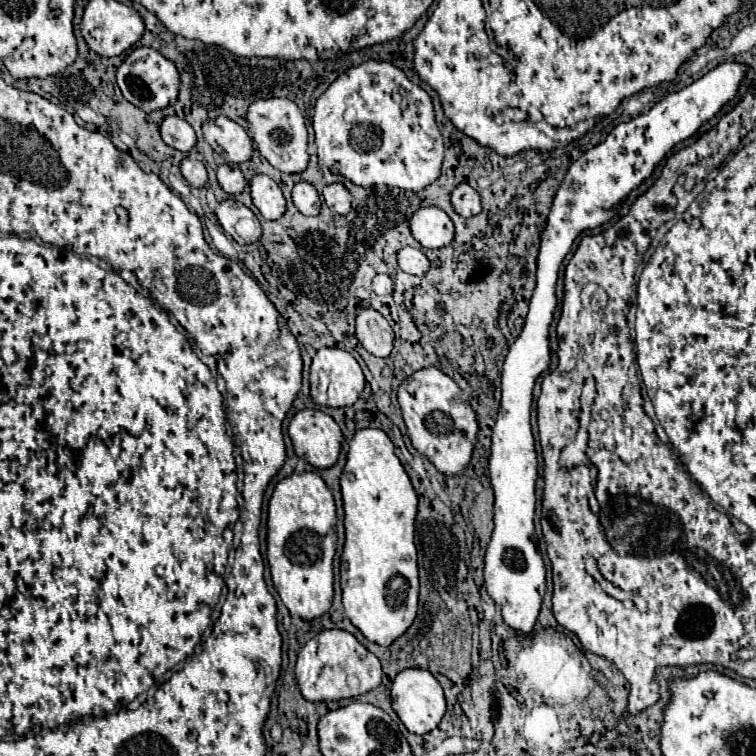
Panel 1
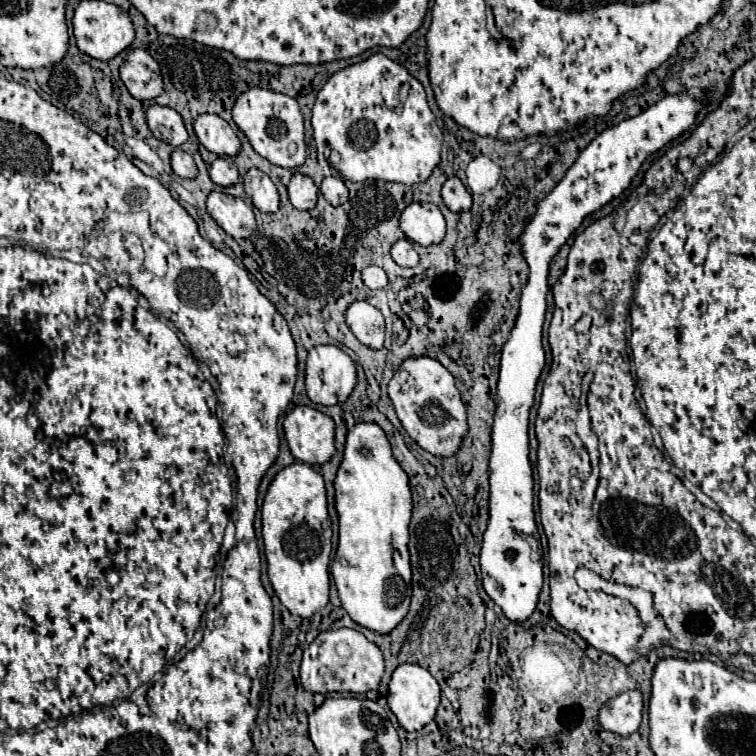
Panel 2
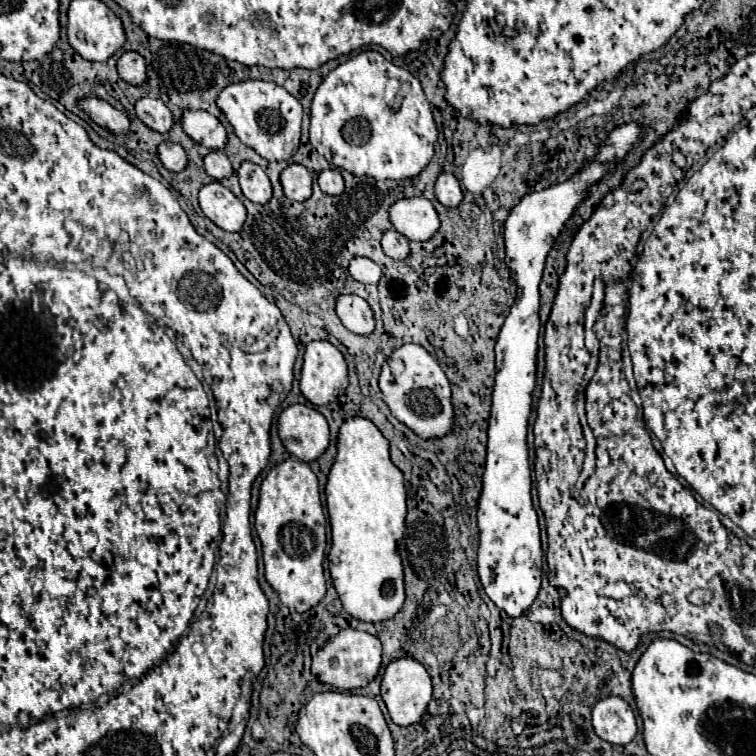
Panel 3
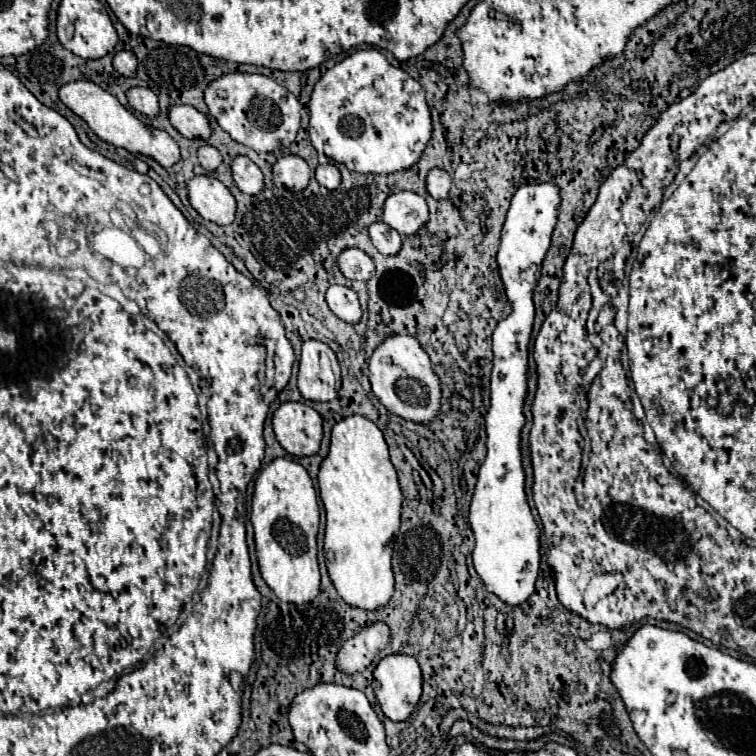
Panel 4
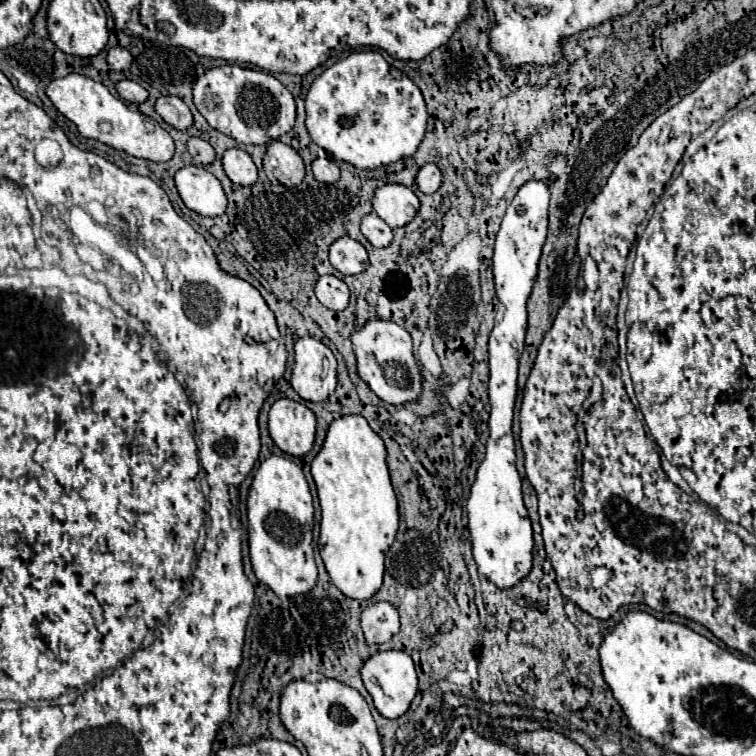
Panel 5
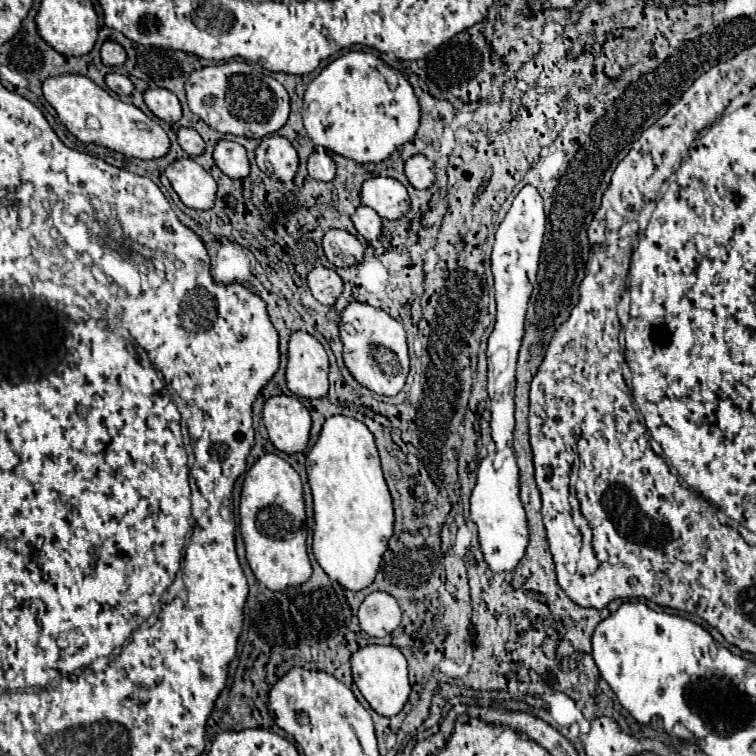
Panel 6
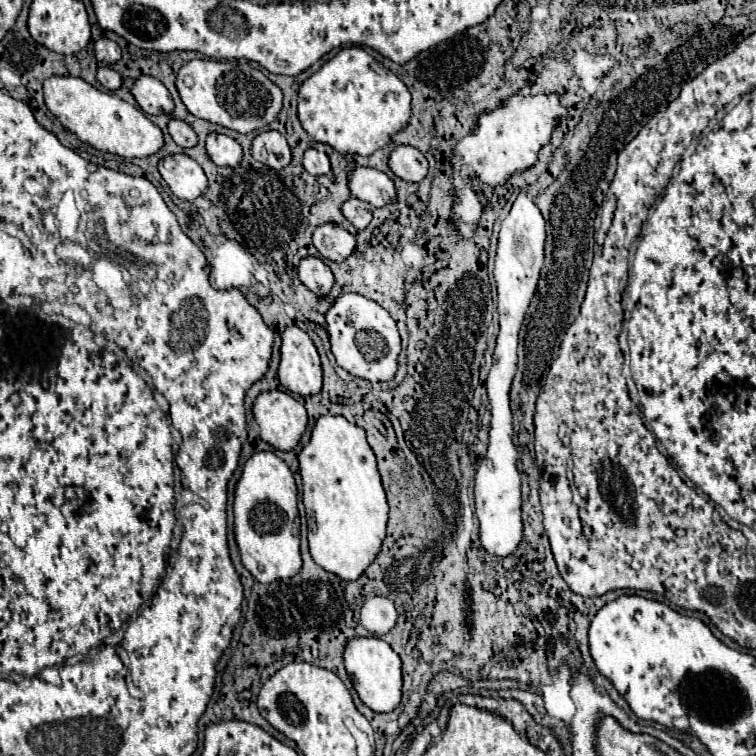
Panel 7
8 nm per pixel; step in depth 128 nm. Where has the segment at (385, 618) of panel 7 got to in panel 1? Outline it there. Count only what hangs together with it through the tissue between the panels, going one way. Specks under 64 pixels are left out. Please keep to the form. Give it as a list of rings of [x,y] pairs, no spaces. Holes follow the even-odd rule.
[[[322,630],[312,640],[308,640],[298,652],[296,682],[300,694],[308,702],[330,702],[330,700],[354,698],[378,688],[380,680],[382,680],[380,660],[372,652],[368,652],[346,630]]]

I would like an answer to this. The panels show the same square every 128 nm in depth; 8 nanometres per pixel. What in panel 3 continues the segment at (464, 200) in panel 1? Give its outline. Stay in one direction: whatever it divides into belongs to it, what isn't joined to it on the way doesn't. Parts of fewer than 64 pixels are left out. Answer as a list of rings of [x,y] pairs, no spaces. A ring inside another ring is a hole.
[[[440,174],[436,180],[436,198],[448,208],[456,208],[462,202],[462,186],[454,174]]]

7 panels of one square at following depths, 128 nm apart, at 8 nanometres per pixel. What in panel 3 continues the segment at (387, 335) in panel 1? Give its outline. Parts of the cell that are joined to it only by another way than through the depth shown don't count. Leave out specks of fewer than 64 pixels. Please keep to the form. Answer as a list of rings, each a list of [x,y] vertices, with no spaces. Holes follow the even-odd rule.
[[[356,294],[340,296],[340,300],[336,302],[336,314],[342,320],[342,324],[354,334],[370,336],[374,332],[376,320],[374,320],[372,308],[364,298]]]

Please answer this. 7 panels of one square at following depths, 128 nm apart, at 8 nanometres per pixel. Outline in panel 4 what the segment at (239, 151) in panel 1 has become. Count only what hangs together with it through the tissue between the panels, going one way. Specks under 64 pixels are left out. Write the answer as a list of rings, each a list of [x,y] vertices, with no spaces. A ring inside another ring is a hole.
[[[176,104],[170,108],[170,122],[184,138],[202,138],[208,140],[212,136],[210,120],[204,112],[198,112],[192,106]]]

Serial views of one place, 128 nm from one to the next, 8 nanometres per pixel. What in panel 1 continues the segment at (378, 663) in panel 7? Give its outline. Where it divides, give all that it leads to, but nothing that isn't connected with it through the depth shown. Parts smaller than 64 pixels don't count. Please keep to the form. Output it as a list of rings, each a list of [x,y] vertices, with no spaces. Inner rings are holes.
[[[408,668],[402,670],[392,684],[392,708],[398,714],[398,718],[402,720],[402,724],[408,728],[408,732],[412,734],[426,734],[430,730],[434,730],[444,712],[446,712],[446,698],[442,692],[440,682],[422,668]]]

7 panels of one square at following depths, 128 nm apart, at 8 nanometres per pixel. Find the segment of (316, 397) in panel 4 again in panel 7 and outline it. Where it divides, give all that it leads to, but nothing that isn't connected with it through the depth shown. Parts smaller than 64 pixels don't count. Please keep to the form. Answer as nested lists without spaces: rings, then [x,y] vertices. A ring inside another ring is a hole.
[[[290,326],[282,332],[280,352],[280,384],[300,396],[318,394],[322,390],[322,368],[312,338],[298,326]]]

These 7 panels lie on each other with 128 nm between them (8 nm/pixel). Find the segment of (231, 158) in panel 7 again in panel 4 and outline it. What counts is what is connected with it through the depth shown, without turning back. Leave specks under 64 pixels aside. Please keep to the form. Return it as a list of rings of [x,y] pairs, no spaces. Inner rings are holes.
[[[238,156],[232,162],[232,176],[236,186],[244,192],[244,194],[260,194],[264,188],[264,176],[260,172],[260,168],[248,158],[248,156]]]

